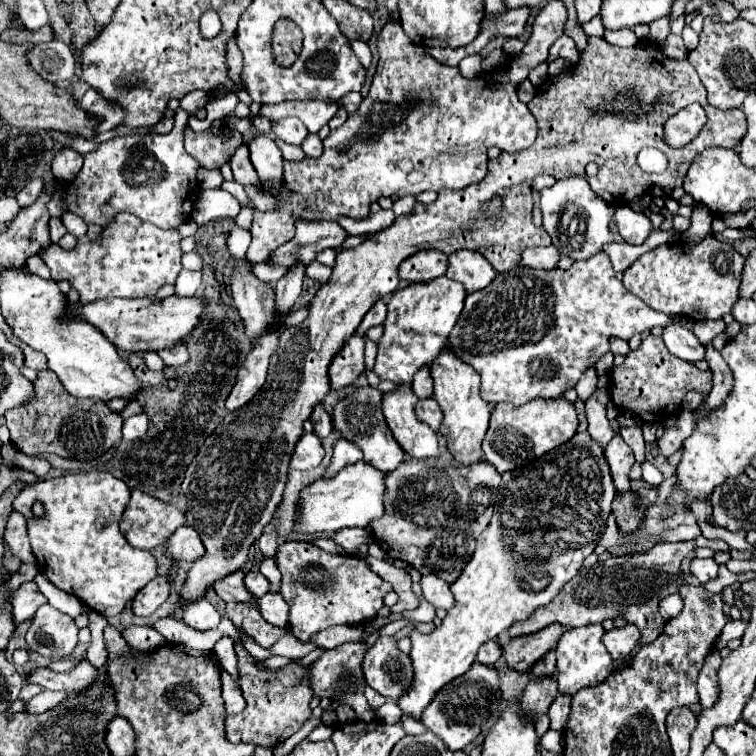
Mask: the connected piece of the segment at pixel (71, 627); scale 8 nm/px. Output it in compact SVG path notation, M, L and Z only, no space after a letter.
M45 604L37 610L31 628L27 630L27 646L53 660L65 658L77 646L77 632L73 618Z

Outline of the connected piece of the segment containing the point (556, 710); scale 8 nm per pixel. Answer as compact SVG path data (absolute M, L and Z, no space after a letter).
M559 694L549 708L549 718L551 718L551 728L553 730L563 730L563 724L567 724L569 710L571 710L571 696Z

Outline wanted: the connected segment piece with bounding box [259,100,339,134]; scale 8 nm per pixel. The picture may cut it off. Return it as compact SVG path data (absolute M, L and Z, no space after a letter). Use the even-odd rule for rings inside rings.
M291 100L281 102L273 106L261 106L261 116L267 116L269 120L281 118L281 116L297 116L305 122L307 130L317 134L321 126L325 126L335 112L339 110L339 104L335 102L323 102L323 100Z

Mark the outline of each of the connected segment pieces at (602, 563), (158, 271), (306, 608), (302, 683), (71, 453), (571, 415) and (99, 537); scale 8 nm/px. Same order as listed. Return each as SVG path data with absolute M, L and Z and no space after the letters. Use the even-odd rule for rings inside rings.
M685 540L685 542L661 542L653 546L645 554L629 554L629 556L613 556L609 560L599 560L591 568L581 568L573 580L569 580L561 592L543 608L537 608L527 620L515 622L507 634L509 636L523 636L523 634L533 634L553 622L565 626L565 628L577 628L577 626L587 626L593 622L593 610L595 610L595 594L607 594L605 598L613 600L615 606L619 606L623 612L621 616L635 624L641 632L641 640L632 650L629 657L633 658L643 644L653 642L661 632L665 620L657 612L659 606L659 596L665 598L667 594L677 592L677 584L687 582L685 578L679 576L679 564L681 560L693 552L695 540Z
M123 212L123 216L117 216L107 228L103 228L97 240L83 236L73 250L63 250L59 244L51 244L39 254L49 266L51 278L69 280L79 292L81 302L87 304L99 298L155 296L163 284L173 284L181 272L183 252L179 250L179 242L181 236L177 230L161 230Z
M283 542L275 562L283 574L281 596L289 604L289 628L301 642L309 642L313 634L335 624L353 626L373 620L383 606L383 596L391 592L391 584L379 578L363 558L335 556L313 542Z
M235 644L235 652L239 656L239 672L241 672L241 692L247 700L247 706L237 716L227 716L225 720L225 732L227 740L239 744L249 742L255 746L273 746L283 740L287 740L291 734L295 734L305 720L311 718L309 702L313 698L313 692L307 684L307 668L297 666L295 662L283 666L281 670L259 670L255 666L253 656L241 646Z
M51 370L37 374L33 392L35 396L27 404L5 412L5 424L11 432L11 442L23 454L35 456L41 452L53 452L61 458L89 462L101 458L111 446L119 444L123 418L117 412L111 412L105 402L73 398L63 384L59 384L59 378Z
M565 398L559 400L531 400L531 404L513 406L497 404L491 412L489 430L483 440L483 454L489 464L493 464L501 474L515 470L517 466L529 464L531 460L547 454L549 450L565 444L577 432L577 412Z
M91 470L83 474L63 474L51 480L41 480L31 486L25 486L21 494L13 502L13 510L21 512L27 518L27 530L33 554L37 558L39 572L45 574L57 588L61 588L67 594L77 596L81 602L85 602L91 610L103 614L105 618L117 616L123 612L125 604L133 600L133 596L157 576L157 564L151 552L147 550L135 550L127 544L125 536L119 532L119 520L129 504L131 492L123 480L111 476L105 470ZM39 500L45 506L45 514L41 518L35 518L31 506Z

